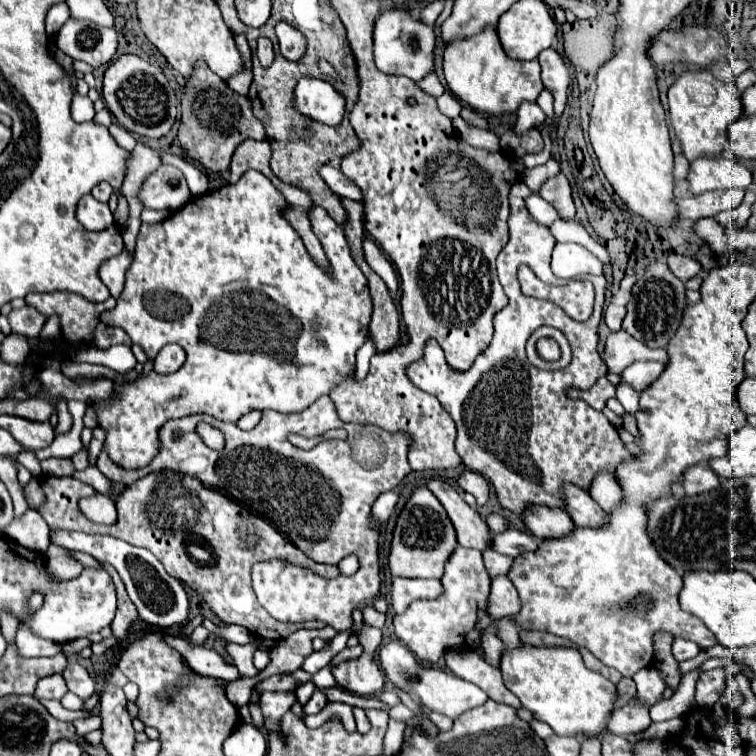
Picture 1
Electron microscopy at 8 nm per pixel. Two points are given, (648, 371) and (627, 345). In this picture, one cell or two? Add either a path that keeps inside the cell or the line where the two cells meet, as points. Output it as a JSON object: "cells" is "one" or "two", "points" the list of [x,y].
{"cells":"two","points":[[622,374],[625,371],[625,368],[633,364],[633,362],[655,361],[661,362],[662,365],[665,365]]}

